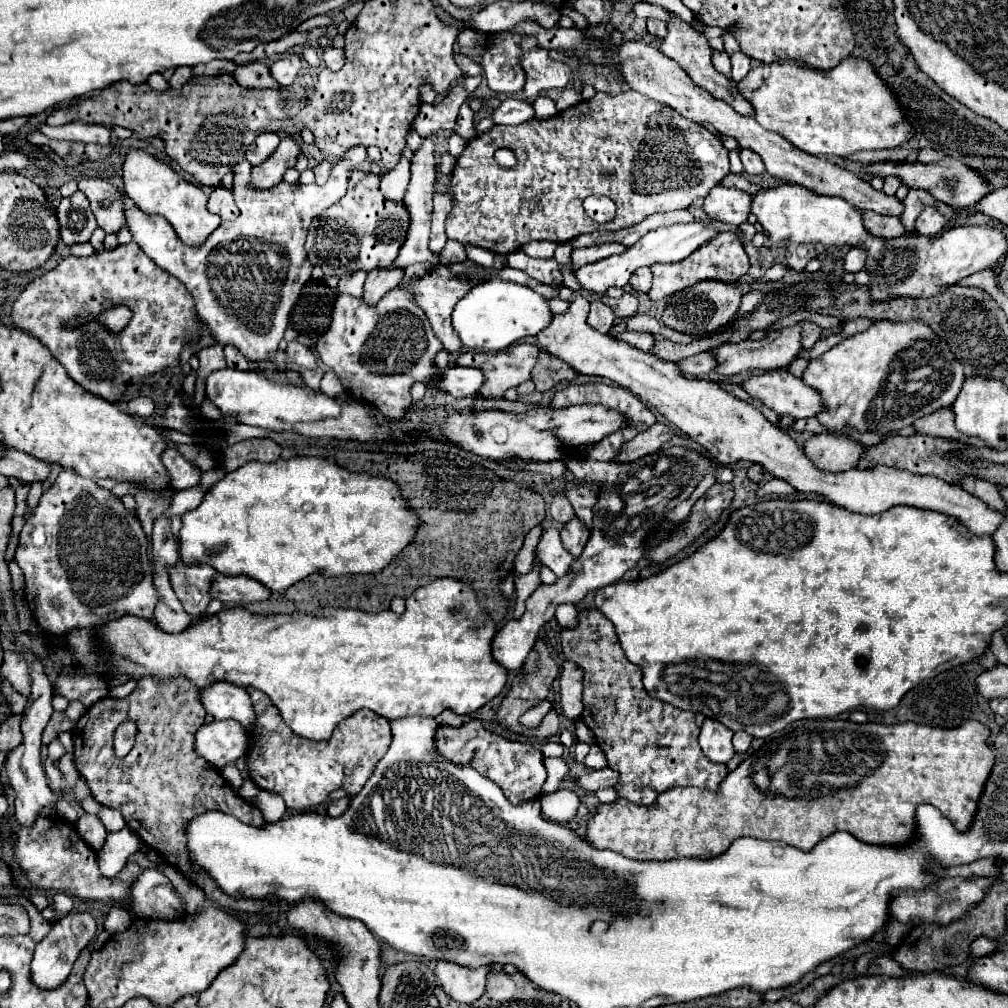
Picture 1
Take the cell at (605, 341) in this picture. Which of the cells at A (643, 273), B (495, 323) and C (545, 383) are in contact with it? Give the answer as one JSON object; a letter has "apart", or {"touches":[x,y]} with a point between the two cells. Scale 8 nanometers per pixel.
{"A":"apart","B":{"touches":[545,326]},"C":{"touches":[560,359]}}

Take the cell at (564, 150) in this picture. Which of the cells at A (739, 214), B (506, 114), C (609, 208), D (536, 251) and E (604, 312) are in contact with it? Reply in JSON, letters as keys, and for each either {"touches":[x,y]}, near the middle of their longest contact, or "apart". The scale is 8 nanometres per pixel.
{"A":{"touches":[711,189]},"B":{"touches":[514,124]},"C":{"touches":[591,217]},"D":{"touches":[540,240]},"E":"apart"}

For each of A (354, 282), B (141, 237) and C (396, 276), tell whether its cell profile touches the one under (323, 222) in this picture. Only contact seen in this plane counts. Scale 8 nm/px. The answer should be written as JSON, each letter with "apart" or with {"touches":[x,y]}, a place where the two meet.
{"A":{"touches":[354,271]},"B":{"touches":[319,215]},"C":{"touches":[380,267]}}

